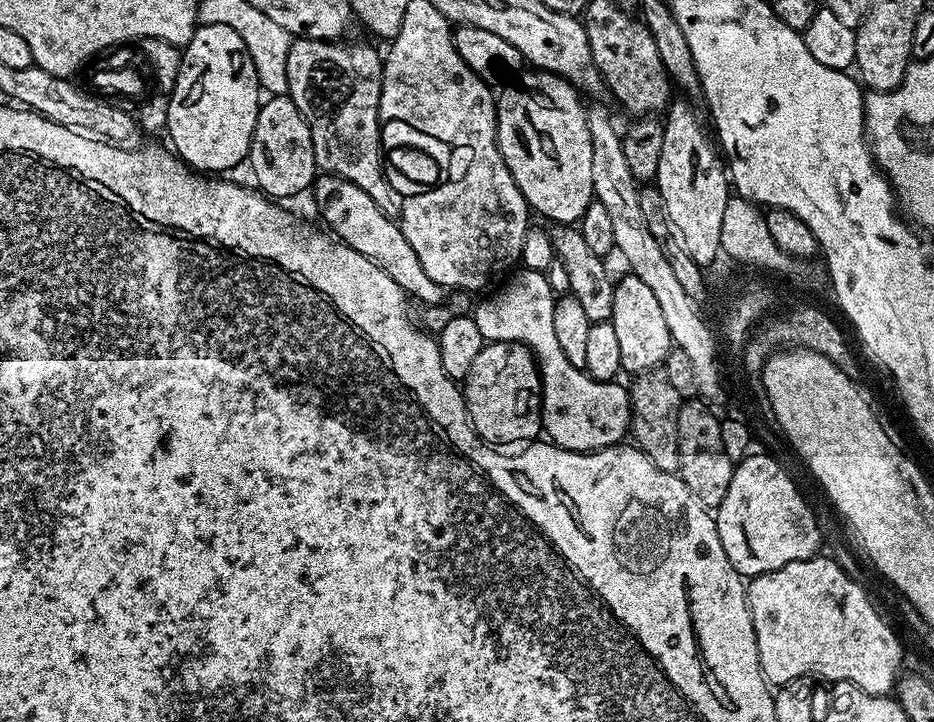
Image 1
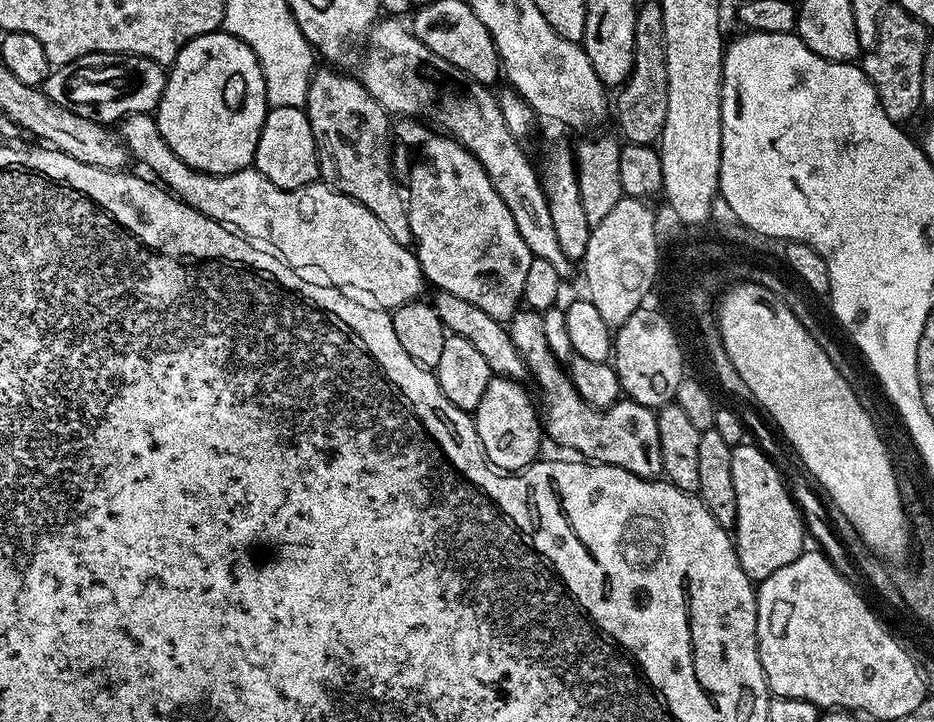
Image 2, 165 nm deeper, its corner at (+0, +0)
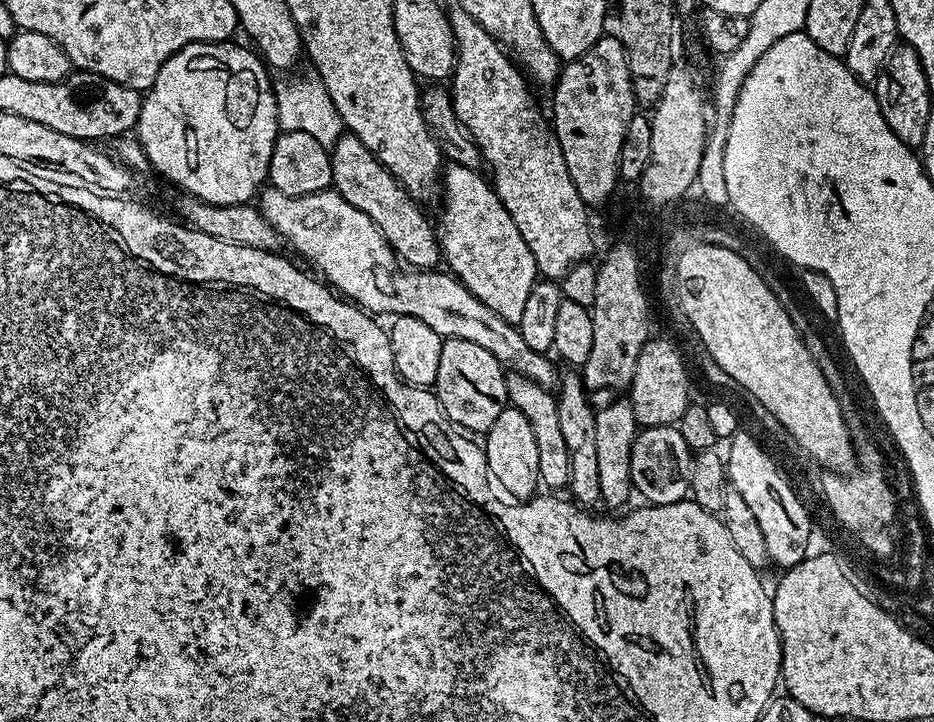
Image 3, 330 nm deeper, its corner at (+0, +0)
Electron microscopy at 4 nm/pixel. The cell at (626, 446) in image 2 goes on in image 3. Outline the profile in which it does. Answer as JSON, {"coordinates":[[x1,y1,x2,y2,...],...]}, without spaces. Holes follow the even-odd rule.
{"coordinates":[[667,424,653,428,641,427,630,450,630,478,633,489,645,496,648,504,669,504,685,499,690,489,688,479,693,453,679,427]]}

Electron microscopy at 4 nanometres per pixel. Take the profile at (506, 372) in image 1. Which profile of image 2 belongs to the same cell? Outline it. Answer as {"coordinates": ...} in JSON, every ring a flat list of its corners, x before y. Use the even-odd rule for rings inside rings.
{"coordinates":[[493,375,474,413,478,438,484,452,489,461,501,470,527,468,541,455,542,420,537,405,536,408,532,405,532,396,524,386,521,381,510,380,507,376]]}

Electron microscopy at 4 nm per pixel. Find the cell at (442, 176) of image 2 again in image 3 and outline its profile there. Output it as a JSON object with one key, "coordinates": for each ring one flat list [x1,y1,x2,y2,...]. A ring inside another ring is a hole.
{"coordinates":[[449,163,442,172,442,188,444,184,444,205,440,208,440,221,435,221,436,237,440,240,440,251,447,271,459,280,478,302,482,302,498,318,507,324,519,326,526,307,526,298,536,285,538,273,534,254,530,254,530,246,526,246,526,238,518,234,518,226,514,226,514,218,502,206,496,197,496,190,487,179,479,176,479,171,467,168,464,164]]}

